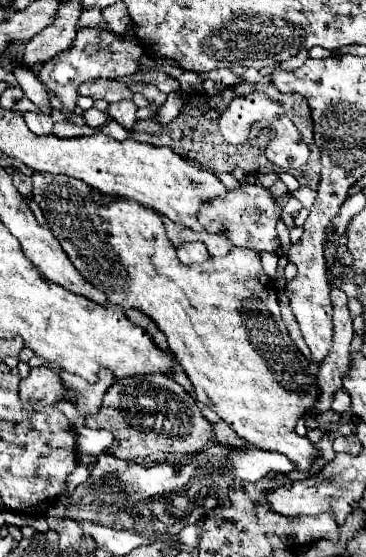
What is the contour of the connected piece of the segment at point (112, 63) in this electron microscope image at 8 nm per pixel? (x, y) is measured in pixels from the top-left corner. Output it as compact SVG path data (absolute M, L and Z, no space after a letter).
M83 29L77 33L73 47L55 55L51 61L47 61L41 71L39 71L39 79L43 81L43 85L47 85L61 101L63 101L63 115L69 117L71 109L75 107L75 99L77 99L77 89L83 81L87 79L117 79L123 75L131 75L135 73L137 67L137 59L143 55L143 49L139 45L127 43L127 41L119 41L115 39L111 33L101 31L101 29Z

